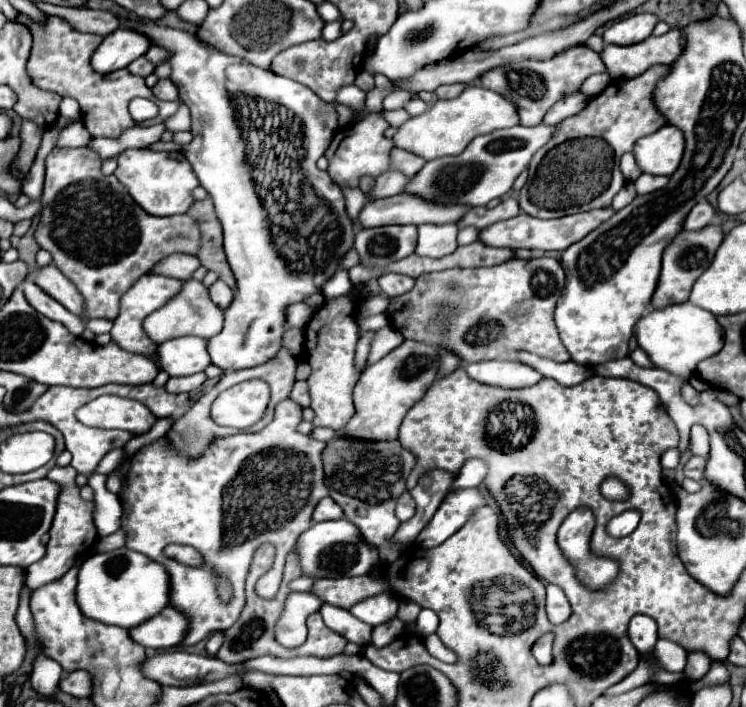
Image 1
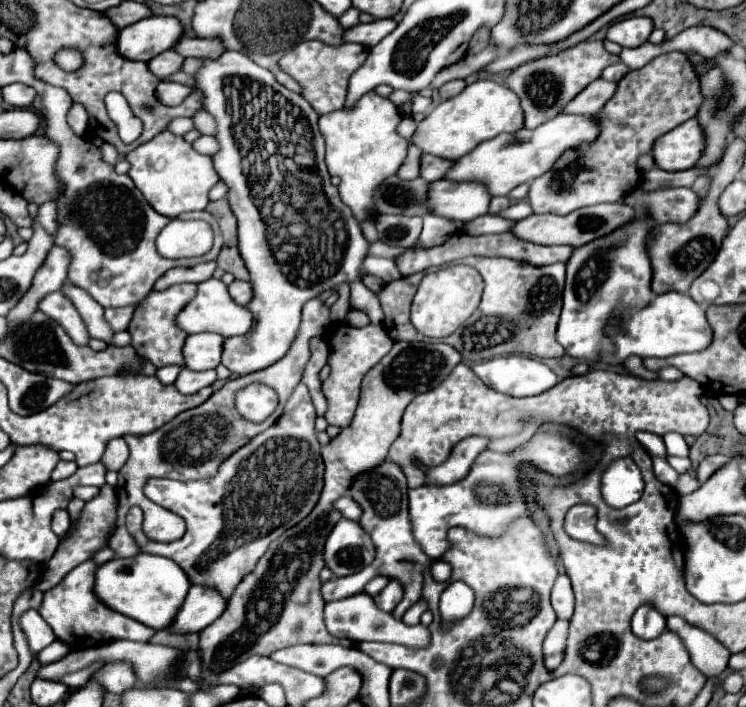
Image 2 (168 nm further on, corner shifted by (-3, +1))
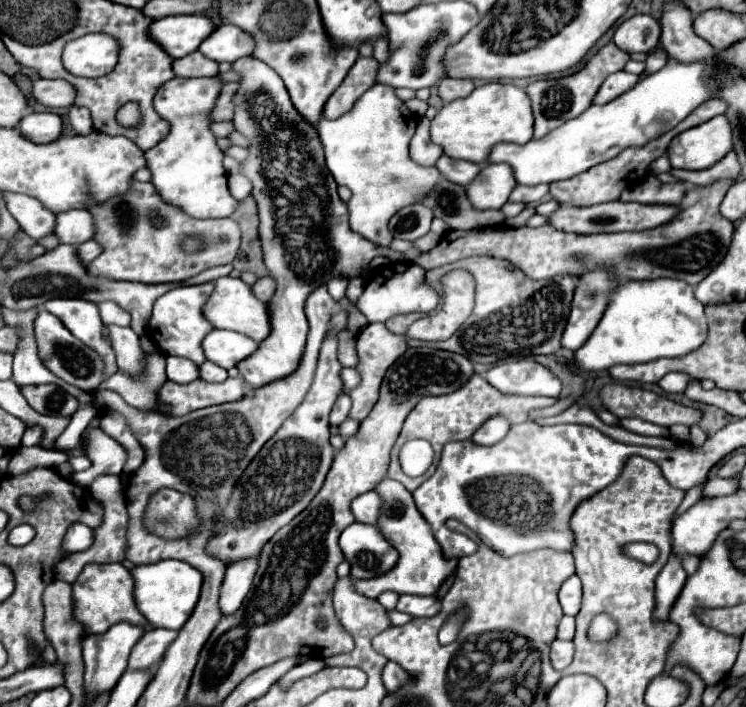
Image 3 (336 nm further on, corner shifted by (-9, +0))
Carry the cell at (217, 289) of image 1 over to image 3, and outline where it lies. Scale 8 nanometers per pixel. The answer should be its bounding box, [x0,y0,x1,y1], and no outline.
[253,277,277,303]

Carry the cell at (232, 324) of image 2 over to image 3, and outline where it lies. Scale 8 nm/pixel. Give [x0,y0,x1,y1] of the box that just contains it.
[203,277,271,341]

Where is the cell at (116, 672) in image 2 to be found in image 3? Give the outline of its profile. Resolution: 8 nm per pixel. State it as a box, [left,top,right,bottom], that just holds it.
[129,629,177,669]

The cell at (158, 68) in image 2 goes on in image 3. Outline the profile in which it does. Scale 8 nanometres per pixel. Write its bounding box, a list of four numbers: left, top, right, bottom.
[173,51,217,77]

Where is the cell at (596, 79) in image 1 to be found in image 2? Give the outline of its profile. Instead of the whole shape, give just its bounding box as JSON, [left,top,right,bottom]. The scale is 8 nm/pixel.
[601,62,629,82]

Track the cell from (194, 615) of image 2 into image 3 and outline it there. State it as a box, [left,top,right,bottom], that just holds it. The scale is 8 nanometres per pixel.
[219,557,259,615]

